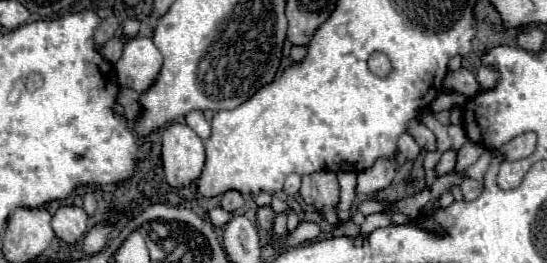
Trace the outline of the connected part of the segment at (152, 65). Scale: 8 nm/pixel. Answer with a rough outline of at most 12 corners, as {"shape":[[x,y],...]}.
{"shape":[[152,38],[126,42],[118,82],[136,92],[154,84],[162,54]]}

